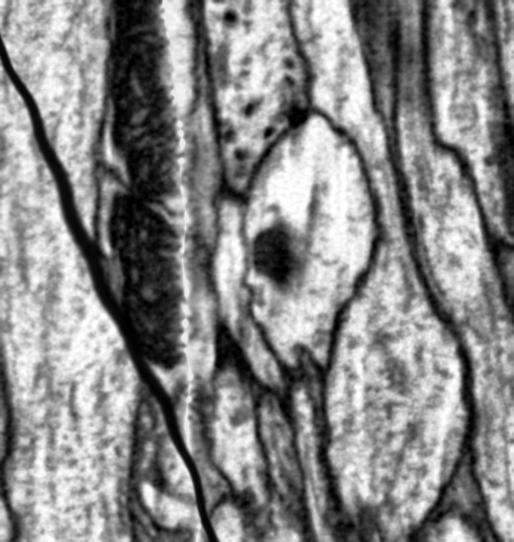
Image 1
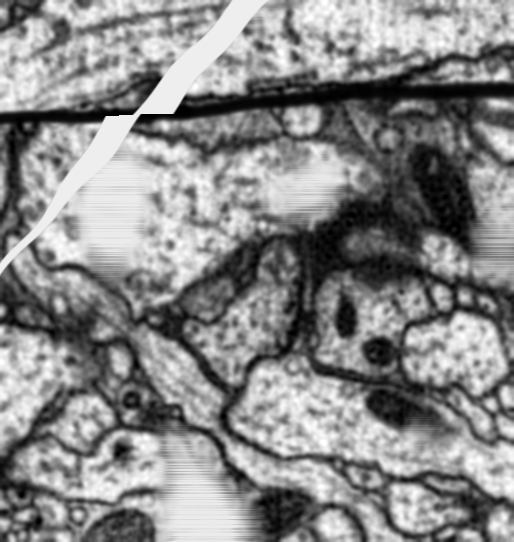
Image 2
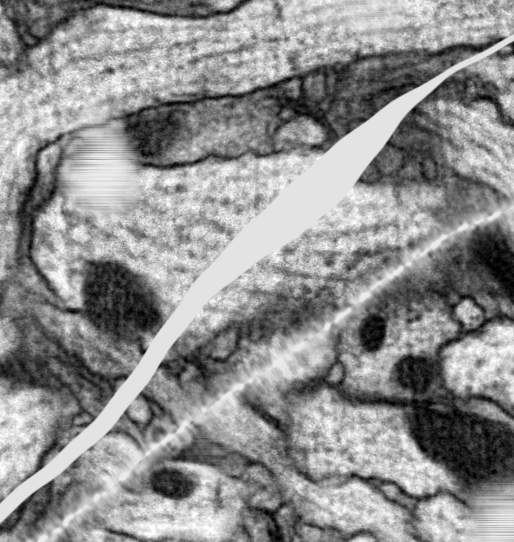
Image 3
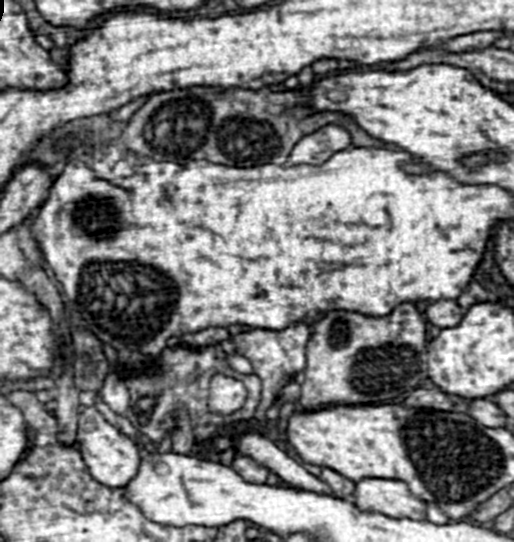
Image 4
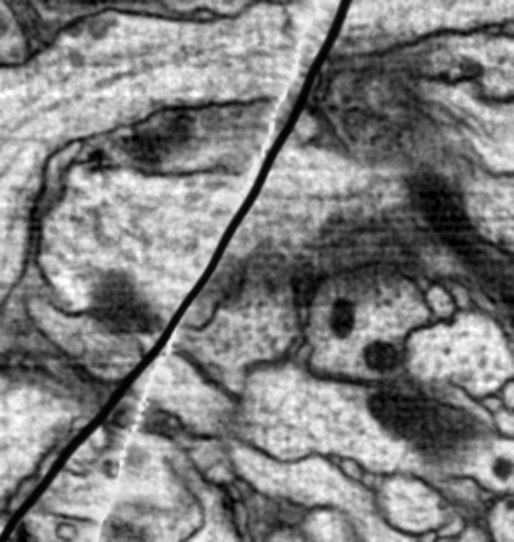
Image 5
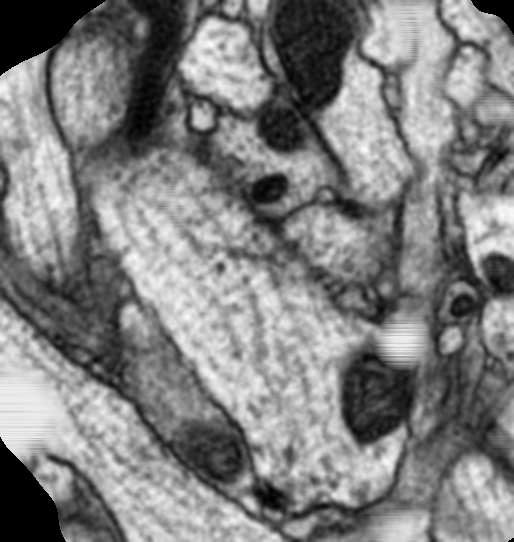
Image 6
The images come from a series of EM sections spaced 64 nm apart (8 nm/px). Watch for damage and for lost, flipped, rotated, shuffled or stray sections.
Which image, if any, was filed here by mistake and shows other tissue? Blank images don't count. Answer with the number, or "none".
1

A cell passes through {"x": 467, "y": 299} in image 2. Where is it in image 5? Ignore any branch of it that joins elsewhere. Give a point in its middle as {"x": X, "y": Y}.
{"x": 462, "y": 295}

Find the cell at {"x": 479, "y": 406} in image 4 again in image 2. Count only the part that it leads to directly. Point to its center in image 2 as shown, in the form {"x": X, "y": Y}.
{"x": 508, "y": 428}

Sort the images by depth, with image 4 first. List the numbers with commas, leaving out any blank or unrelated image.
4, 6, 3, 5, 2

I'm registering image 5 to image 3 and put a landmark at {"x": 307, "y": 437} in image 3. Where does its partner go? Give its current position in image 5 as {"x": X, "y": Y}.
{"x": 269, "y": 414}

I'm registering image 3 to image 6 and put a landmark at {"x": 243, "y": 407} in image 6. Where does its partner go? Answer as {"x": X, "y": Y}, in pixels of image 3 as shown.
{"x": 181, "y": 182}

